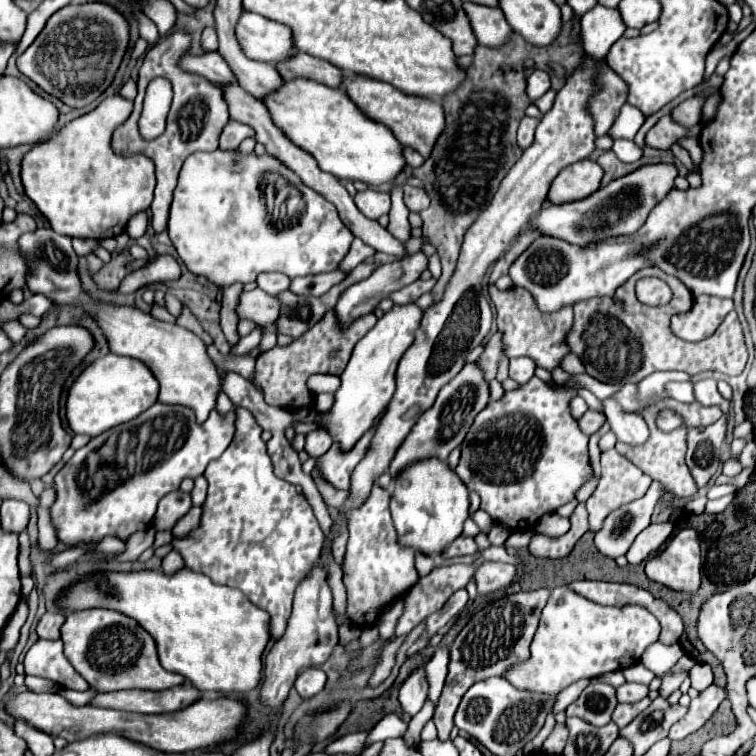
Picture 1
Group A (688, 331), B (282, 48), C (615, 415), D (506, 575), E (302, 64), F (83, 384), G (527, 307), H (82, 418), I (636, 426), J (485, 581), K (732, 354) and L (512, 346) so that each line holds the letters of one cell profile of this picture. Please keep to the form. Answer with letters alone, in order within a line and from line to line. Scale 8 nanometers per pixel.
A
B
C I
D J
E
F H
G L
K

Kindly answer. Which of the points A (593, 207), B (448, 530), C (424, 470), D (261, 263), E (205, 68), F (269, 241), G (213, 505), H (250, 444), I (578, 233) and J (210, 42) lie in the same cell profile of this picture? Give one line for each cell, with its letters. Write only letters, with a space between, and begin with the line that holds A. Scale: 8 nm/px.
A I
B C
D F
E
G H
J

